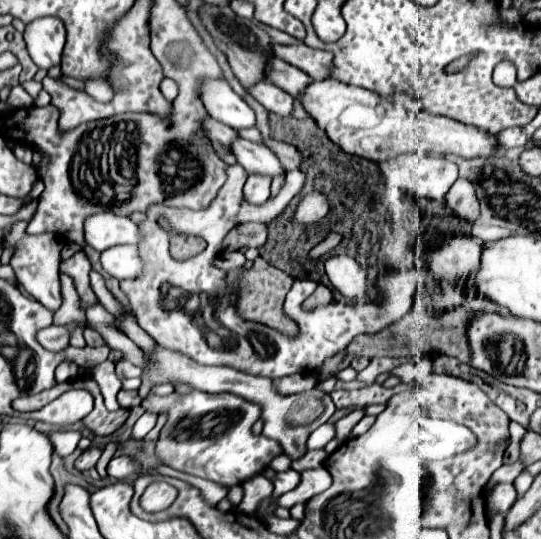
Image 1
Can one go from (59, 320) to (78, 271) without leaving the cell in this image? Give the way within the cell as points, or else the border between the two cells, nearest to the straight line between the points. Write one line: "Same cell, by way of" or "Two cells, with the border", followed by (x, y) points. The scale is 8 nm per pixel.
Two cells, with the border (61, 274), (67, 274), (72, 278), (76, 292), (80, 297), (80, 308), (85, 311)

